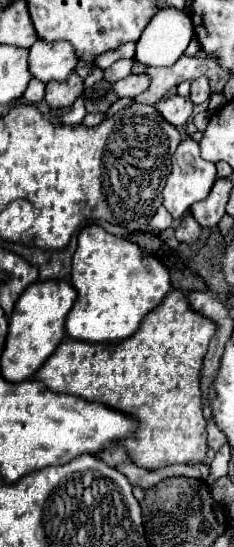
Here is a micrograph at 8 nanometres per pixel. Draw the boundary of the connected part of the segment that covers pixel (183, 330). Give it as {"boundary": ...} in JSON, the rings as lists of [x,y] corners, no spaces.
{"boundary":[[[172,290],[158,308],[154,308],[152,312],[148,312],[138,328],[138,332],[134,336],[130,336],[128,340],[124,342],[118,342],[118,344],[90,344],[90,342],[80,342],[80,340],[72,340],[72,338],[66,338],[62,340],[62,344],[58,344],[58,348],[54,350],[54,354],[50,356],[50,360],[46,360],[46,364],[36,372],[36,380],[40,380],[48,390],[52,392],[62,392],[62,394],[74,394],[74,396],[80,396],[84,400],[90,400],[90,402],[98,402],[98,404],[104,404],[108,408],[114,408],[122,414],[128,414],[132,418],[138,420],[138,428],[134,432],[134,436],[128,436],[128,438],[122,438],[120,446],[126,448],[126,452],[130,454],[132,462],[140,468],[146,468],[146,470],[158,470],[158,468],[164,468],[164,466],[170,466],[170,464],[198,464],[206,458],[206,452],[208,452],[208,444],[206,444],[206,420],[202,416],[202,406],[200,406],[200,382],[198,382],[198,374],[200,374],[200,368],[202,368],[202,358],[208,350],[208,342],[210,338],[214,336],[216,332],[216,324],[200,314],[194,314],[194,310],[188,306],[188,300],[186,296],[180,292],[180,290]]]}

